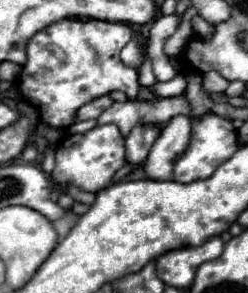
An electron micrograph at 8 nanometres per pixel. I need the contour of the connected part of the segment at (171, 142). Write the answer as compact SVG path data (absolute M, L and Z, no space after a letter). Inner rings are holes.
M177 115L173 117L153 143L145 173L149 179L169 179L173 173L173 165L181 153L185 153L191 137L191 117L189 115Z

